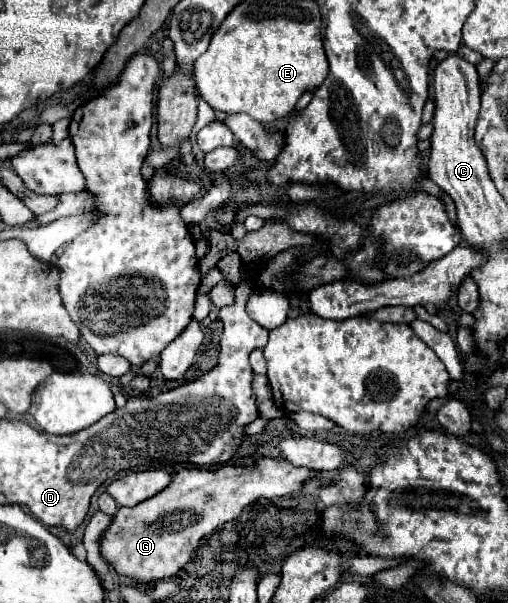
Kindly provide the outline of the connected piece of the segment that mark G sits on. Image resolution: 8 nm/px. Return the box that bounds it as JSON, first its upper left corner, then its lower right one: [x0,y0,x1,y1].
[99,457,315,583]

